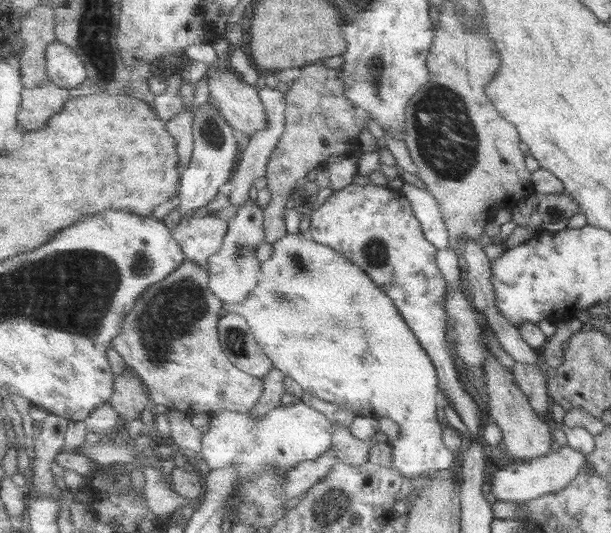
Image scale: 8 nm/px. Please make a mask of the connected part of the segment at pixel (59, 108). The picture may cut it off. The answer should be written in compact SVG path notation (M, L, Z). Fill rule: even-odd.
M44 82L38 88L27 88L23 93L19 124L28 131L41 130L48 126L48 118L64 112L70 100L68 89L52 82Z

